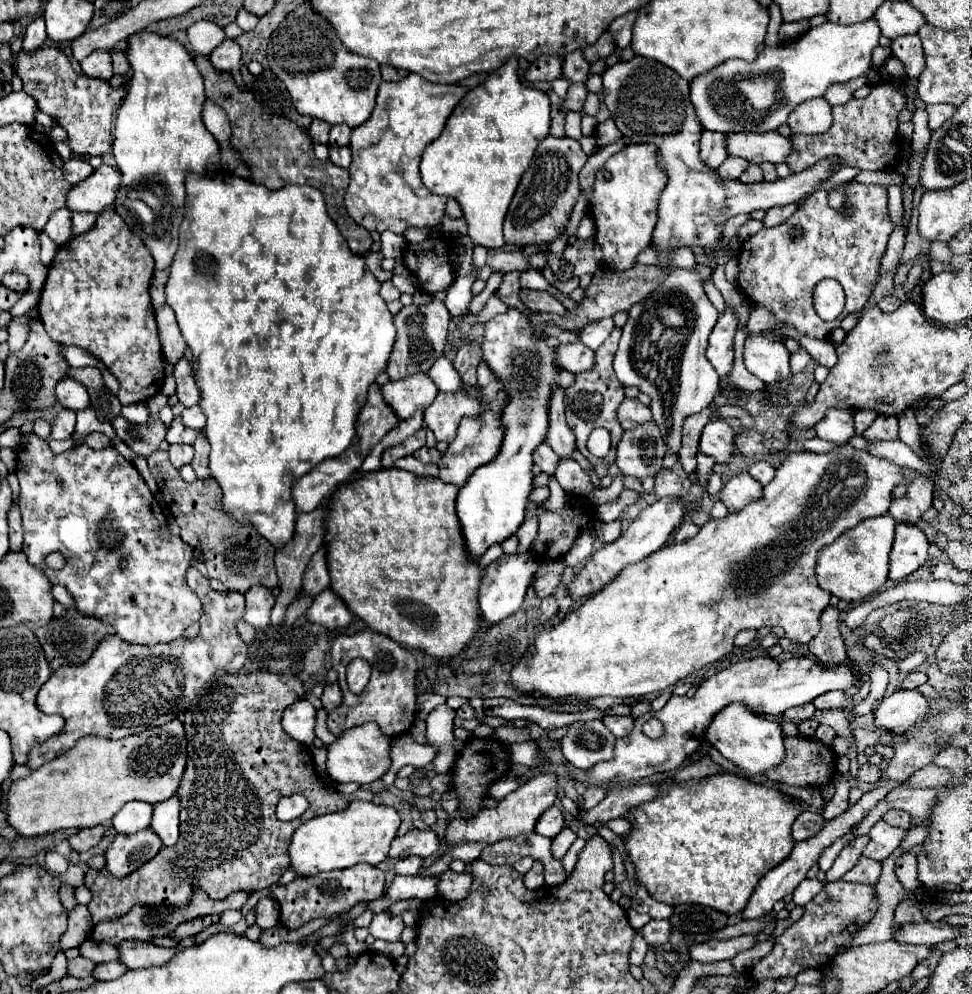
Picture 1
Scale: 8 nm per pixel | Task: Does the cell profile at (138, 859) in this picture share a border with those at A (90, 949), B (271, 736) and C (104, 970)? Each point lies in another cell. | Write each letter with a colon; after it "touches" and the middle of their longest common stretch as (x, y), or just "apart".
A: apart
B: touches (132, 871)
C: apart

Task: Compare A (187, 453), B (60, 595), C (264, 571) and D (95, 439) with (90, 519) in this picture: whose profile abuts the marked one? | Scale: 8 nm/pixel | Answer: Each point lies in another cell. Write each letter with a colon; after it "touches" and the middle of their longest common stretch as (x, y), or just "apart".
A: apart
B: touches (67, 589)
C: touches (186, 542)
D: touches (97, 449)

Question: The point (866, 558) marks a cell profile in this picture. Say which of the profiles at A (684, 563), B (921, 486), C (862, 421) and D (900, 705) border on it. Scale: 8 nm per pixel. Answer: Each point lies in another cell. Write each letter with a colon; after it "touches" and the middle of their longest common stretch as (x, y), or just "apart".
A: touches (832, 543)
B: touches (892, 517)
C: apart
D: apart

